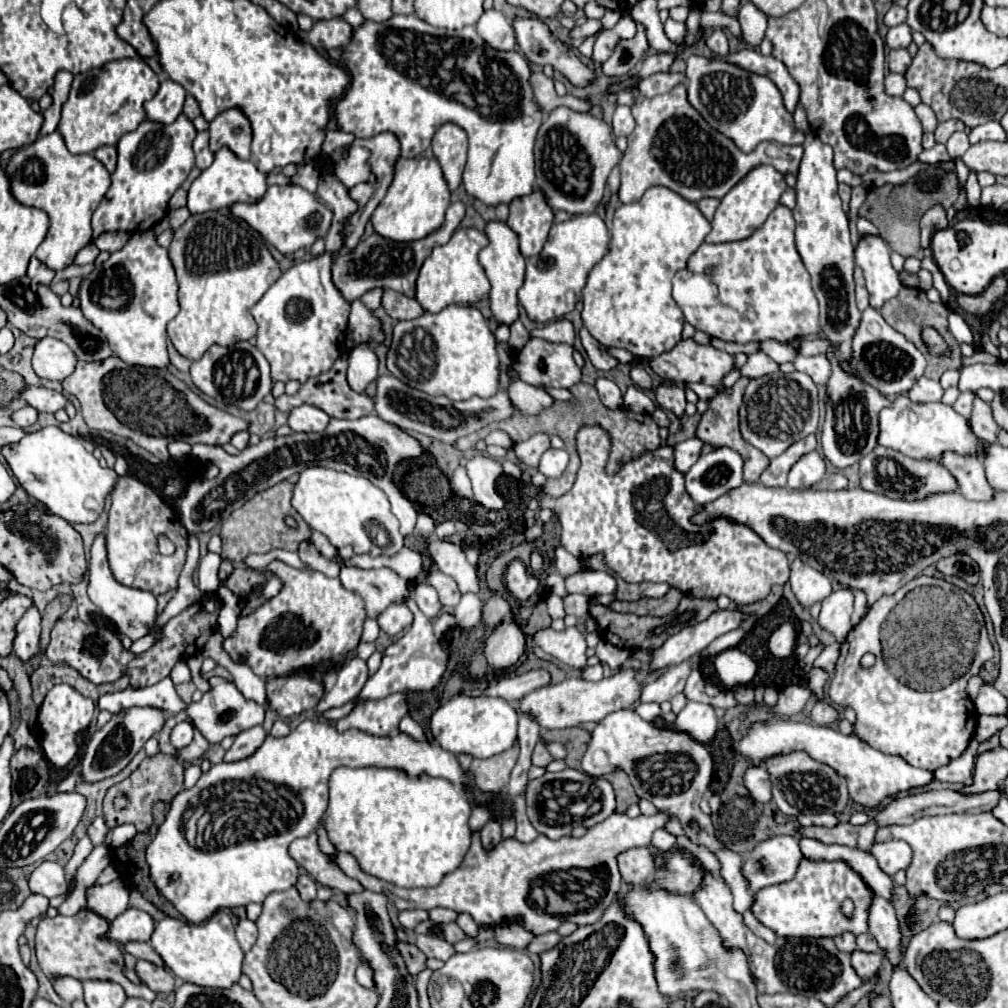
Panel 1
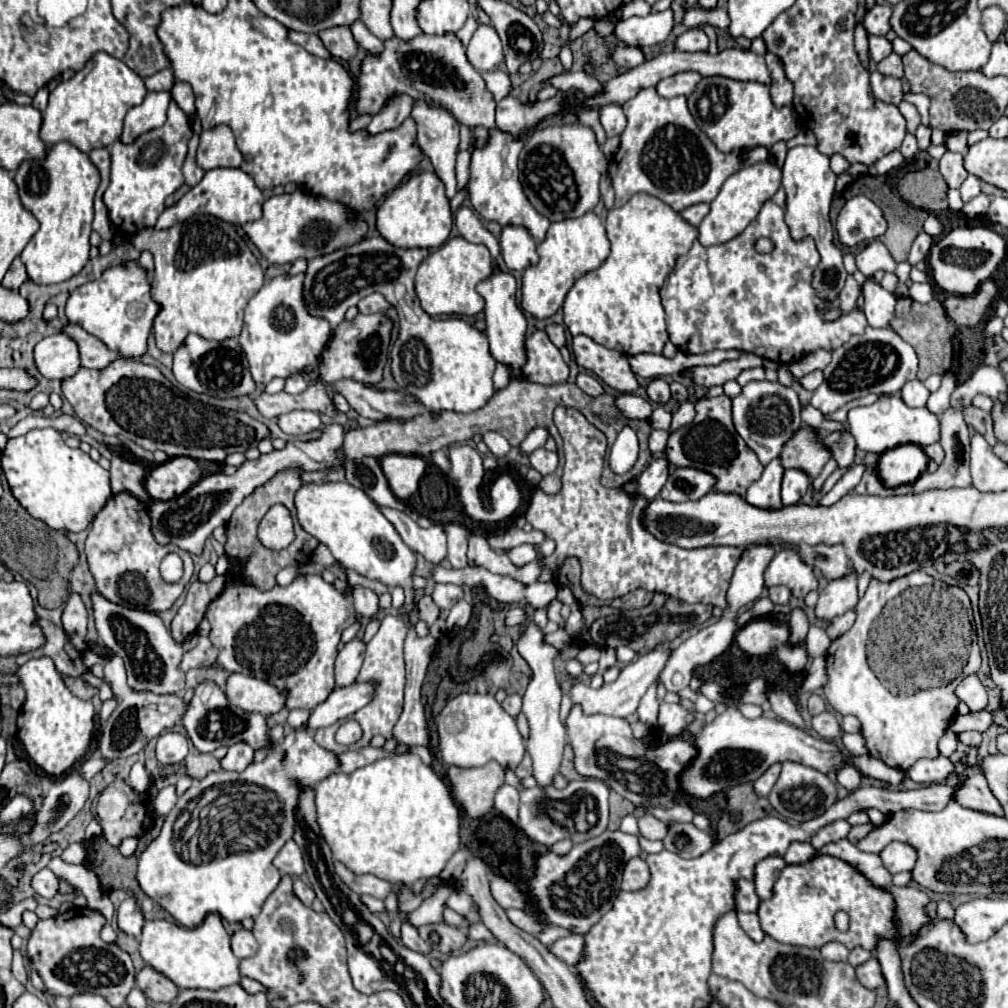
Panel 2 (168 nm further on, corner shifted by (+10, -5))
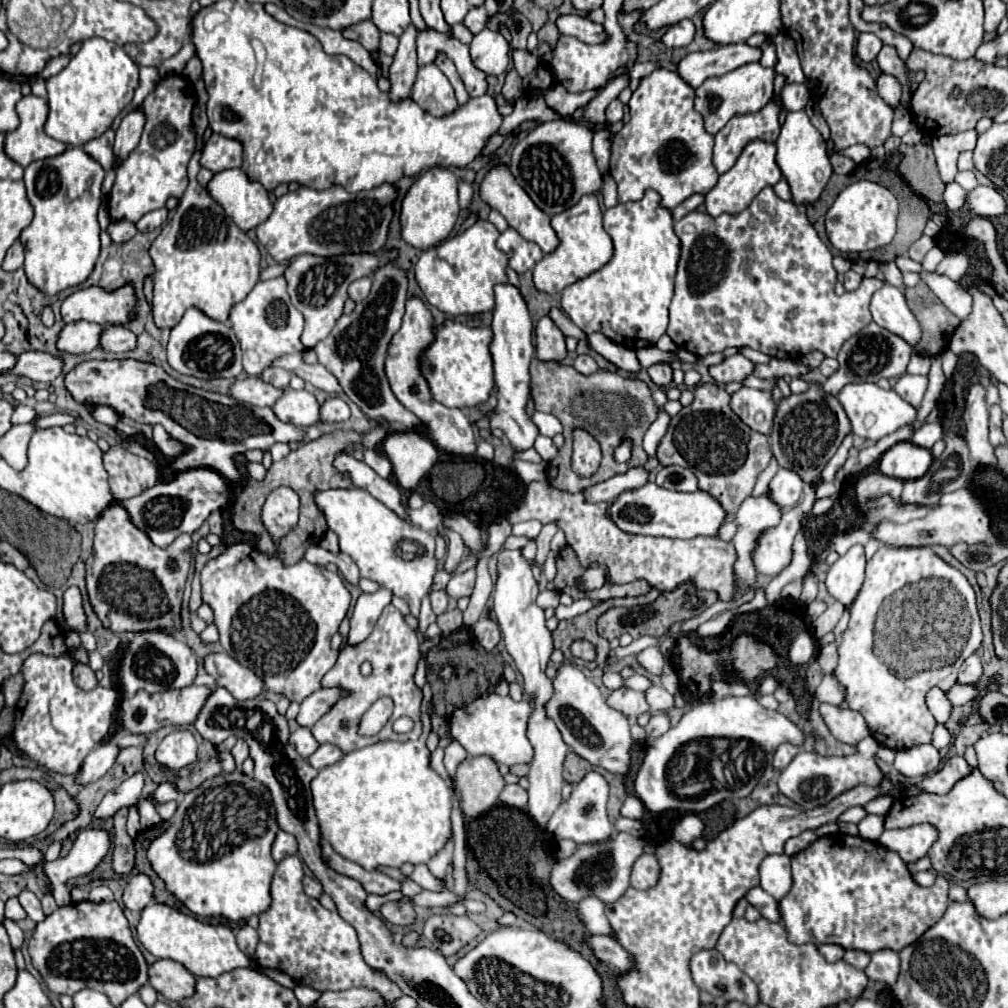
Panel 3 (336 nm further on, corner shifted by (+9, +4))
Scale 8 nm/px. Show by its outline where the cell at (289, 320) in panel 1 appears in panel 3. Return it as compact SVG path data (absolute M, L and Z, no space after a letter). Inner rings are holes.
M285 277L259 281L243 301L233 303L229 321L243 349L243 369L247 375L261 375L261 371L281 355L305 351L299 339L303 331L303 315L289 301Z

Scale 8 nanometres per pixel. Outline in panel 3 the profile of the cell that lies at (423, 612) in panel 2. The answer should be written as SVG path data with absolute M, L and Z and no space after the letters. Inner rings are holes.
M433 591L433 593L429 595L429 599L431 599L431 607L433 607L435 615L441 615L441 613L447 609L449 597L447 597L445 591Z

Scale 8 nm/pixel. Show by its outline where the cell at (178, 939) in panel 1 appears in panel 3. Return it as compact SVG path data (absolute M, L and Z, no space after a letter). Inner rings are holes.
M151 901L141 911L137 937L141 945L157 959L173 959L185 965L195 977L219 977L221 973L233 971L237 967L251 967L247 955L237 947L235 935L227 925L197 921L195 917L185 915L165 903Z

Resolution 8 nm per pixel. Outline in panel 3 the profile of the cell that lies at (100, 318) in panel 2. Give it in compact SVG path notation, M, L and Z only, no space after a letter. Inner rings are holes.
M125 285L113 293L107 293L99 287L89 287L71 293L61 303L61 317L65 323L85 319L99 325L121 325L123 321L131 319L133 307L135 295L131 285Z

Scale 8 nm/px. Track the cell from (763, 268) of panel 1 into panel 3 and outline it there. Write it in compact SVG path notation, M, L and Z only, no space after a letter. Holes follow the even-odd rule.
M765 187L759 191L759 195L753 199L751 203L751 213L749 213L749 207L737 215L729 215L729 213L723 213L719 217L711 217L709 213L705 211L691 211L687 213L681 221L675 223L675 233L681 241L681 257L679 257L679 269L677 269L677 277L675 277L675 295L673 295L673 301L671 301L671 309L669 309L669 327L667 327L667 335L673 339L673 343L677 347L683 347L699 357L705 357L705 355L711 355L711 353L719 353L719 351L725 351L727 347L751 347L751 349L757 349L761 353L767 353L771 357L779 357L779 359L791 359L791 361L797 361L799 357L803 357L805 353L809 351L821 351L825 357L837 357L841 345L853 337L853 333L859 333L865 325L871 323L871 313L869 313L869 307L863 307L863 305L869 305L869 299L871 295L883 285L879 279L863 279L861 281L861 287L859 291L855 293L843 293L841 297L835 295L835 283L837 283L837 273L833 269L833 263L831 263L831 251L829 247L819 239L819 235L815 233L813 225L809 223L807 219L807 213L805 213L805 205L797 205L793 201L783 201L775 195L773 187Z

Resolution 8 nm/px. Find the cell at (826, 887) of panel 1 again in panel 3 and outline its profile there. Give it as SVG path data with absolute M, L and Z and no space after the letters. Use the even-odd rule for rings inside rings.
M825 835L811 843L805 851L791 857L793 867L793 887L779 901L783 925L793 943L835 943L843 949L857 949L865 953L875 953L881 949L901 951L917 937L921 937L929 927L933 927L945 909L949 907L949 883L943 875L931 887L921 887L911 879L911 873L901 861L901 857L875 841L867 841L853 835Z

